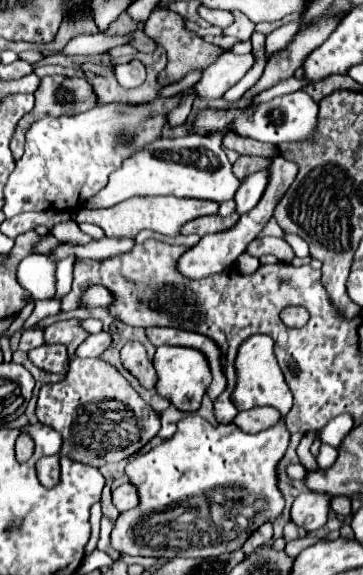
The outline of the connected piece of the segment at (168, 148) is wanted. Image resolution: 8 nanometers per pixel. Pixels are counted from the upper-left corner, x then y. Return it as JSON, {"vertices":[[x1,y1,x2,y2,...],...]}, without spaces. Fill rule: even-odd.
{"vertices":[[213,132,207,136,183,136,183,138,163,138,151,146,135,152,115,170,109,178,109,184,97,192,85,206,87,208,109,208,131,196,155,196,155,194,173,194,183,198,199,198,213,202,233,200,241,180,233,174,233,166,227,160,227,154,221,148,225,132]]}

